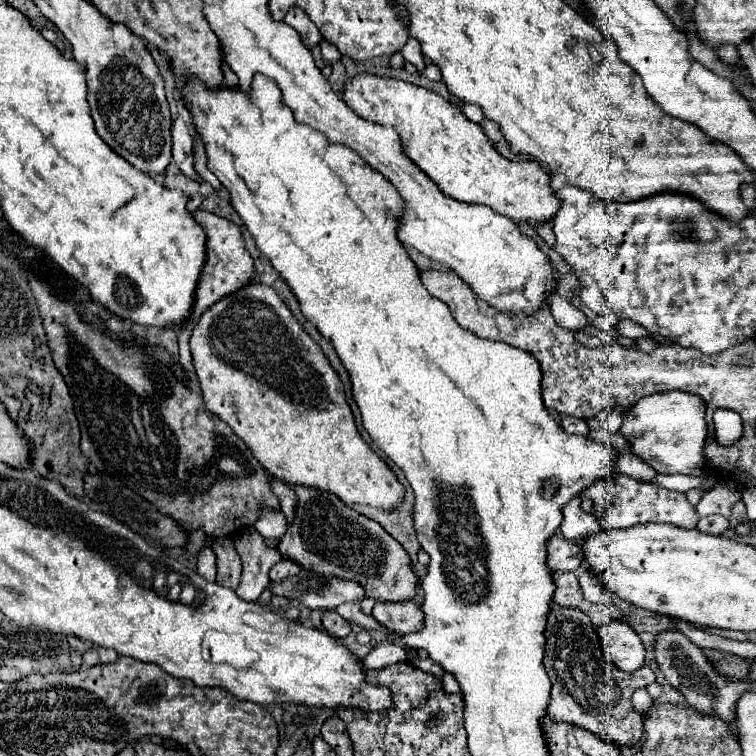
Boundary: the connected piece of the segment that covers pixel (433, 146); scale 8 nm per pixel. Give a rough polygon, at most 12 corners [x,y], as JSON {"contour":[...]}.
{"contour":[[358,74],[342,100],[394,126],[450,198],[536,226],[550,172],[502,158],[436,92]]}

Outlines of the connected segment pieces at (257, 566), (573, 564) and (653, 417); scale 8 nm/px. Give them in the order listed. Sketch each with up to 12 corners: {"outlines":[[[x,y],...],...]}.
{"outlines":[[[254,528],[234,548],[244,566],[234,592],[256,602],[282,556]],[[554,534],[548,542],[552,572],[574,572],[582,566],[582,548]],[[641,398],[622,415],[658,474],[704,474],[704,402]]]}

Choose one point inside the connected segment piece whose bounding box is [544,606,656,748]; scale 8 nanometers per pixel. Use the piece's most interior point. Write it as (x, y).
(587, 692)

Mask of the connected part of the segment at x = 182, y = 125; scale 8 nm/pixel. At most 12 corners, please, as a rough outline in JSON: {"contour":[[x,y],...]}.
{"contour":[[178,116],[172,122],[172,158],[196,178],[192,136]]}

